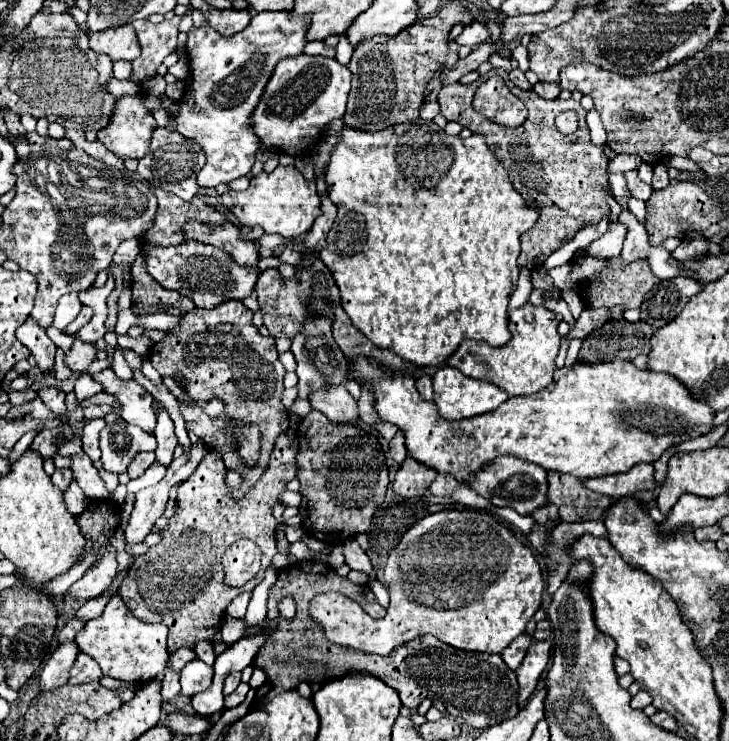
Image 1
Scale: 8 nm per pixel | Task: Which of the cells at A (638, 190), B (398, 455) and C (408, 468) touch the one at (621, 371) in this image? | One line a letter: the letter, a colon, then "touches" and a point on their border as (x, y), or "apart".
A: apart
B: touches (404, 441)
C: touches (423, 463)

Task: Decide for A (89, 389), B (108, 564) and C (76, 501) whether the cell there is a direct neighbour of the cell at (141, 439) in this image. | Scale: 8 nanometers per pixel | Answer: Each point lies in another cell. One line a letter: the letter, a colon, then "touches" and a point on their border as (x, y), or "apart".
A: apart
B: apart
C: apart

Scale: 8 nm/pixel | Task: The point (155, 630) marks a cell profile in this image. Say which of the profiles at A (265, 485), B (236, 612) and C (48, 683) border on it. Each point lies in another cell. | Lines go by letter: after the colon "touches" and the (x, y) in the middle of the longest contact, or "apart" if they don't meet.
A: touches (145, 621)
B: apart
C: touches (77, 644)

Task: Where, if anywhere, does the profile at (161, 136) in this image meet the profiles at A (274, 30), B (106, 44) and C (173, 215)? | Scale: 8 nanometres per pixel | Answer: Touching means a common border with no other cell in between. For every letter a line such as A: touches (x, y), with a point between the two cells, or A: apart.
A: touches (201, 152)
B: apart
C: touches (174, 194)

